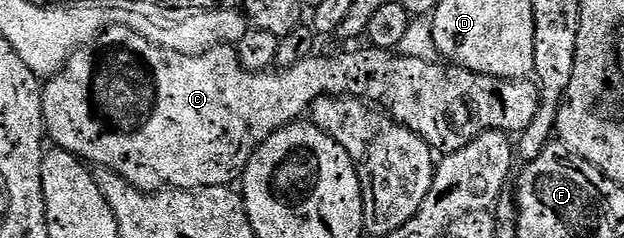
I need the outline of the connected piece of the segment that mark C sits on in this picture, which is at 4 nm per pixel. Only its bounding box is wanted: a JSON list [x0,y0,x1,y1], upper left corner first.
[42,26,538,192]

